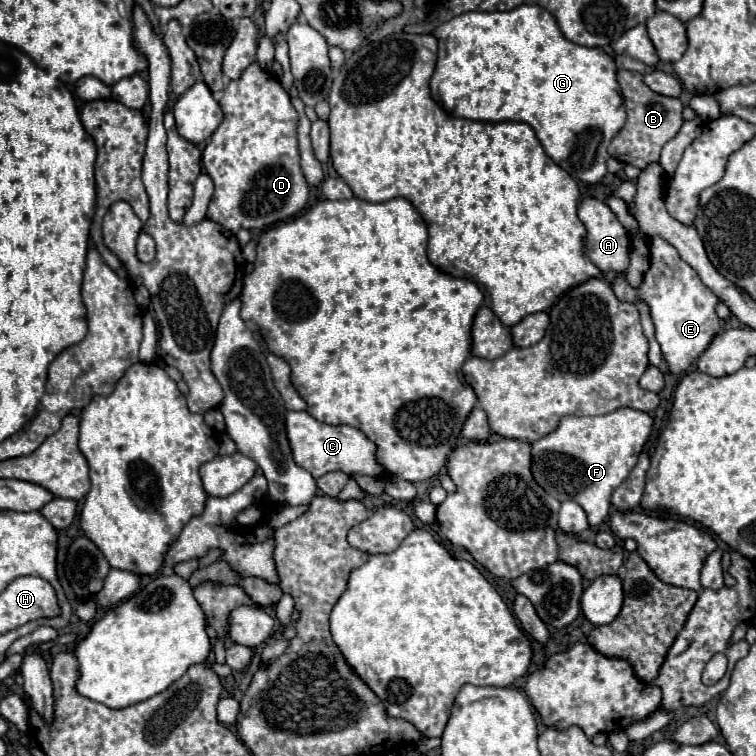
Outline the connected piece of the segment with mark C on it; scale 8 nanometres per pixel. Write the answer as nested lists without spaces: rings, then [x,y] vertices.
[[[287,412],[287,436],[293,450],[295,462],[311,472],[313,478],[321,478],[323,474],[341,470],[349,476],[371,476],[385,480],[387,470],[377,460],[377,444],[369,440],[361,430],[353,426],[331,426],[325,422],[315,420],[309,412]]]

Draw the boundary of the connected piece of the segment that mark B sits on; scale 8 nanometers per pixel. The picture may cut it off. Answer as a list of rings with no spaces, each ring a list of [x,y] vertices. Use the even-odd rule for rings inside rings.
[[[619,70],[617,80],[621,86],[621,94],[627,106],[627,122],[623,130],[613,138],[609,144],[609,154],[625,164],[645,168],[653,162],[659,162],[661,148],[675,138],[679,128],[683,126],[683,104],[679,98],[669,98],[655,94],[649,86],[645,86],[643,78],[639,72],[629,72],[629,70]]]

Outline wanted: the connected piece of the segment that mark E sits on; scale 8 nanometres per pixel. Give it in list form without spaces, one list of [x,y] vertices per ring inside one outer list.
[[[651,238],[649,252],[651,262],[649,270],[645,272],[643,286],[631,288],[625,278],[615,278],[613,292],[619,300],[635,302],[635,298],[639,296],[649,304],[655,322],[655,338],[661,344],[661,352],[671,372],[683,372],[709,346],[711,338],[721,328],[721,320],[715,314],[715,304],[719,302],[719,298],[699,280],[697,272],[693,272],[693,268],[679,258],[677,250],[669,242]]]

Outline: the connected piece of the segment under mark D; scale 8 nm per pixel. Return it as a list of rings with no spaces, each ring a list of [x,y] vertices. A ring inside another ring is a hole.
[[[251,64],[239,80],[231,80],[223,90],[219,100],[223,108],[223,122],[213,132],[211,144],[203,150],[203,166],[205,172],[215,182],[215,194],[209,202],[207,218],[221,224],[231,232],[239,232],[241,228],[267,228],[275,222],[287,220],[305,208],[309,200],[309,186],[299,166],[299,142],[297,142],[297,124],[299,116],[295,106],[291,104],[289,94],[283,90],[279,80],[261,70],[259,64]]]

